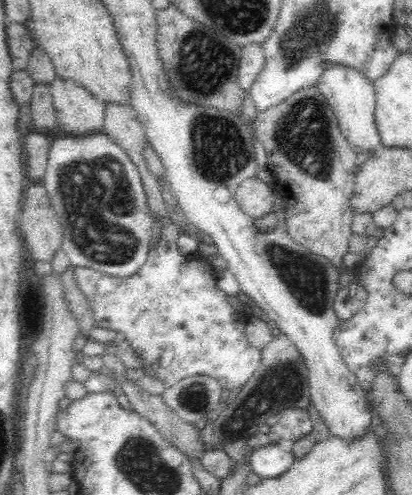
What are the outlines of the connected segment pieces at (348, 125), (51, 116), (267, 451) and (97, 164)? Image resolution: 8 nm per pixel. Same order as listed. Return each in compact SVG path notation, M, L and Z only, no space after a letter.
M328 63L316 85L338 117L342 135L348 139L356 154L382 148L375 123L375 90L369 78L350 66Z
M35 83L32 89L32 98L29 102L31 119L34 129L42 133L44 130L57 126L53 96L49 84Z
M271 442L264 446L250 449L248 461L251 472L262 478L276 478L288 470L296 460L290 445Z
M103 131L56 138L48 148L47 170L42 183L48 191L51 207L60 219L63 229L61 250L68 255L71 267L85 267L119 278L134 277L142 269L151 250L153 220L140 173L122 146Z

